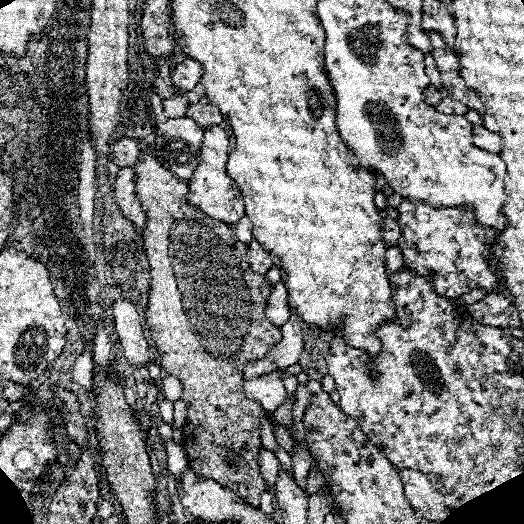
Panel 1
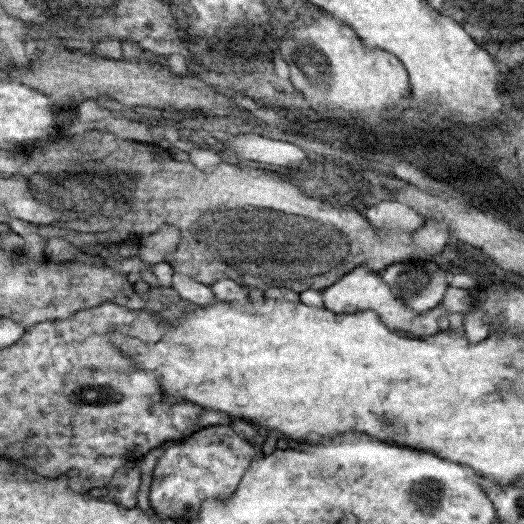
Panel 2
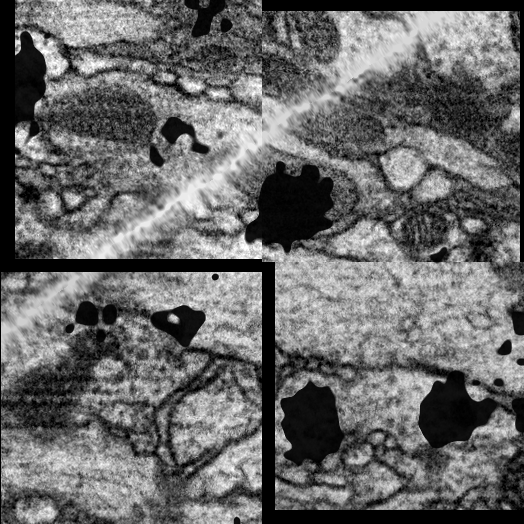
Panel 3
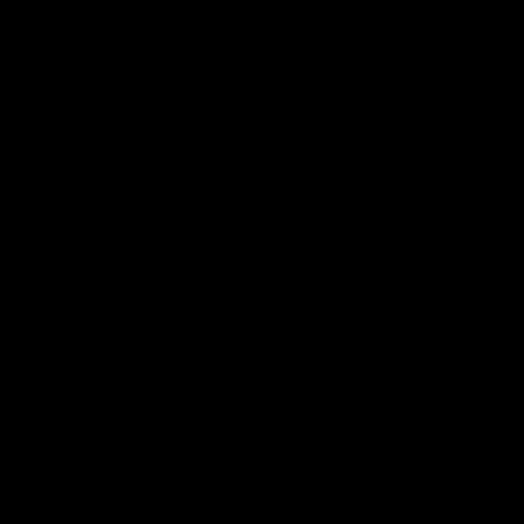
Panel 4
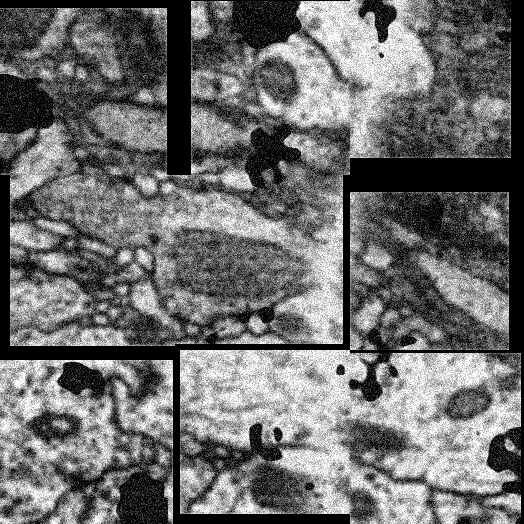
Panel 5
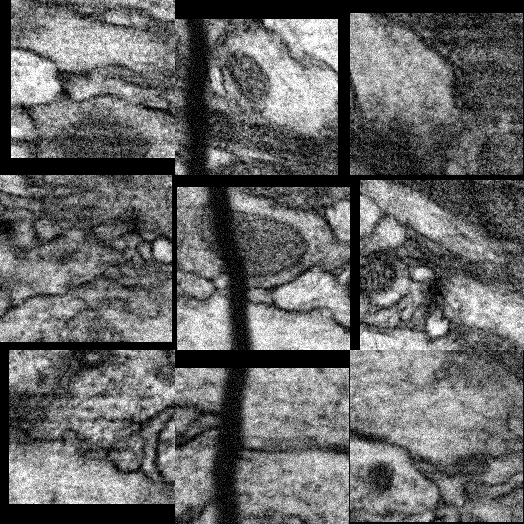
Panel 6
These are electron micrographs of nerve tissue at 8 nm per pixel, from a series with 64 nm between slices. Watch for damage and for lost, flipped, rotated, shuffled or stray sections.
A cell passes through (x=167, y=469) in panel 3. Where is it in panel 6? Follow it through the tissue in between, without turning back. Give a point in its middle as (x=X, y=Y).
(x=149, y=466)

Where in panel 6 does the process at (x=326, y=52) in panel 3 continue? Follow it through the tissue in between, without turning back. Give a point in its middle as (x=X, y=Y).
(x=260, y=74)

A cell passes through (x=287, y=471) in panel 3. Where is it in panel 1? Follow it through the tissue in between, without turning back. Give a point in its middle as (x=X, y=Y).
(x=483, y=139)

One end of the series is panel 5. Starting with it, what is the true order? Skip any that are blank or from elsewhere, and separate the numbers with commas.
5, 1, 2, 6, 3

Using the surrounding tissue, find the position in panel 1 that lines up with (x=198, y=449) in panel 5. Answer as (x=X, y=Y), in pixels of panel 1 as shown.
(x=393, y=223)

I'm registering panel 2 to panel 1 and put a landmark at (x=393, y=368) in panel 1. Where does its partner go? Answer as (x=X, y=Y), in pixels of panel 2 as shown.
(x=120, y=368)

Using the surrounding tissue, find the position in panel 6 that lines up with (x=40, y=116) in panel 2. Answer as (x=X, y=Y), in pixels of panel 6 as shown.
(x=49, y=81)

